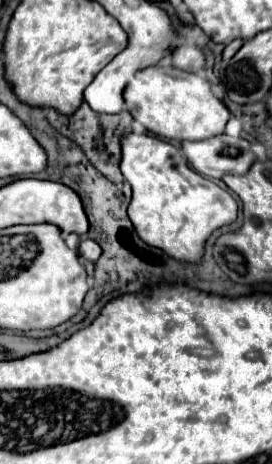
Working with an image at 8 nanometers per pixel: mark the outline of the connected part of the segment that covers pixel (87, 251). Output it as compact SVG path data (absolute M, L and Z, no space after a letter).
M83 239L77 253L79 253L79 257L83 257L83 259L97 261L99 255L101 255L101 247L99 247L95 241L91 241L91 239Z

